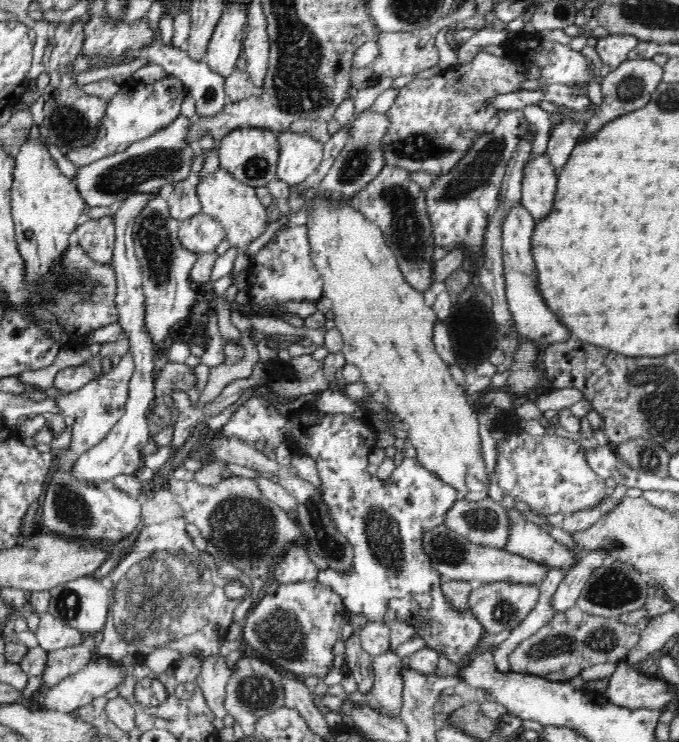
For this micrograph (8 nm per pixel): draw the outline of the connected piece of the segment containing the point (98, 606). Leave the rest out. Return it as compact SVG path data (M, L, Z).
M82 576L64 584L57 584L49 590L49 593L51 597L47 612L56 620L78 629L86 636L92 636L103 629L109 613L111 596L101 581L96 580L93 576Z

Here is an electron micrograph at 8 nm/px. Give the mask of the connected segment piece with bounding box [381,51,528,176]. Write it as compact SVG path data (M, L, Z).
M481 51L470 62L460 62L454 68L442 70L436 76L427 79L416 77L399 88L394 103L385 114L389 122L381 146L385 164L399 166L409 172L423 170L434 176L446 174L468 152L481 134L495 126L498 110L489 103L489 100L497 94L519 91L522 89L520 85L527 81L527 74L518 72L516 64L510 58Z

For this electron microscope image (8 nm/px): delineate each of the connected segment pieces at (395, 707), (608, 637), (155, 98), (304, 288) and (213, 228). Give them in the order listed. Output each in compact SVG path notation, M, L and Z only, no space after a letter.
M394 650L372 657L375 681L372 688L364 693L364 698L370 698L370 700L362 700L362 704L373 708L376 713L388 719L400 718L403 705L401 670L405 664L405 660Z
M573 606L564 612L555 613L552 619L535 634L517 644L517 647L508 656L510 671L534 674L552 681L566 682L580 675L580 672L588 666L594 666L600 662L612 662L614 664L625 662L628 651L638 644L640 632L641 626L624 624L618 621L618 617L594 617L587 615L580 607Z
M166 76L154 84L140 81L122 84L119 91L107 100L106 112L99 122L94 140L86 146L70 149L65 157L77 166L88 166L100 158L124 152L134 142L152 136L160 128L166 128L181 112L183 87L184 84L174 76Z
M306 225L279 228L256 254L250 265L248 288L250 309L258 314L280 314L280 304L288 301L317 303L323 298L323 281L310 257Z
M202 212L181 221L178 232L180 243L194 254L216 251L226 237L222 223Z

